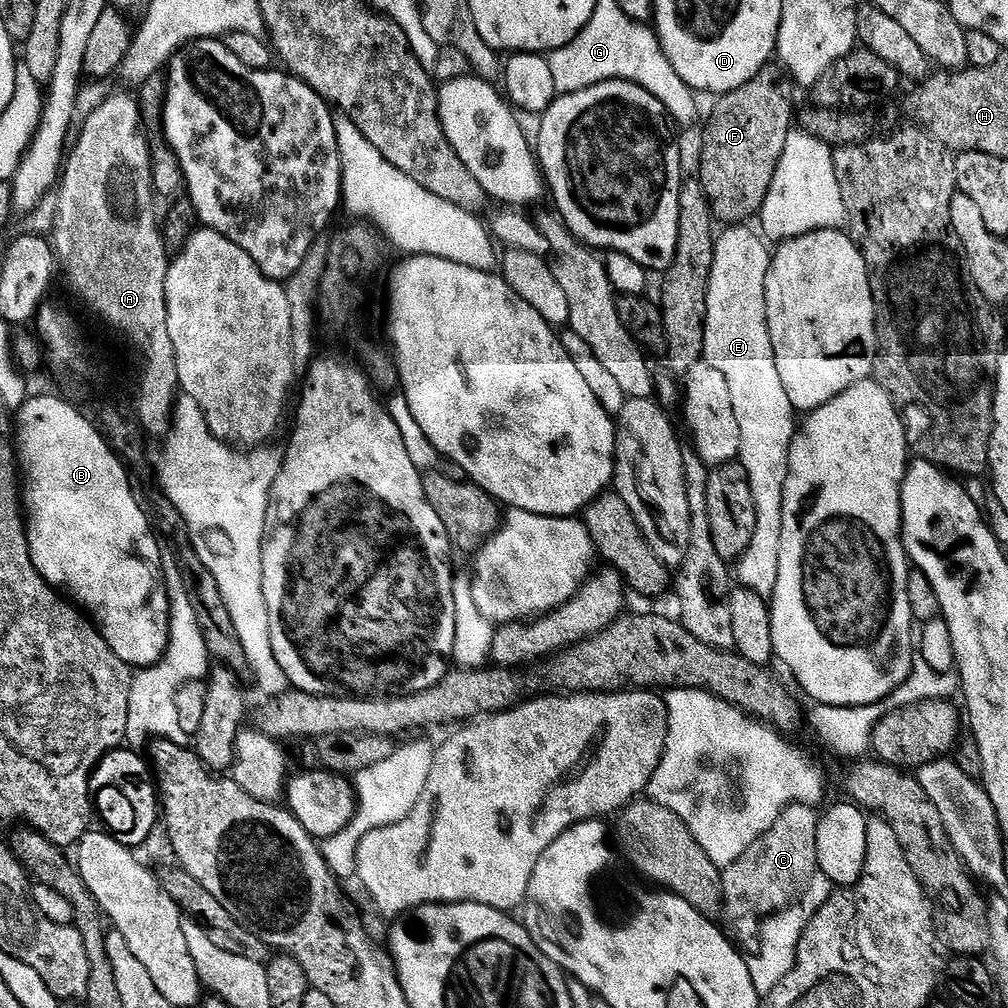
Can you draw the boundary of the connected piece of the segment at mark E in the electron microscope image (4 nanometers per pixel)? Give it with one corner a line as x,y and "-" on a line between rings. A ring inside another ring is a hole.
728,226
723,231
724,233
716,236
714,262
708,279
702,360
703,363
714,366
714,370
720,371
722,378
726,378
726,383
730,386
730,398
734,402
734,414
738,418
740,431
738,460
748,475
756,507
754,538
750,538
750,546
746,546
746,550
740,555
734,568
734,576
735,579
736,576
740,579
737,580
739,587
749,588
758,595
768,598
771,597
778,582
778,554
782,550
782,502
788,473
788,455
798,427
798,413
792,407
790,398
786,398
782,378
778,378
778,366
770,342
770,330
766,318
766,278
770,263
770,248
768,252
767,246
769,245
759,235
756,237
748,226

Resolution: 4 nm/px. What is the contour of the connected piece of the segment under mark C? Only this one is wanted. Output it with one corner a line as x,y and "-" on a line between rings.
790,804
778,818
778,822
774,822
774,826
770,830
766,830
766,834
762,834
762,838
758,838
758,842
754,842
754,846
750,846
750,850
746,850
746,854
742,854
742,858
738,858
738,862
734,862
729,868
723,869
722,872
722,890
724,891
724,911
722,913
722,924
726,929
727,935
731,937
737,945
749,946
755,945
760,938
760,926
768,917
773,916
775,912
780,912
784,908
789,908
792,904
800,899
800,895
806,890
806,886
816,876
818,867
816,855
818,854
818,828
820,816
817,809
811,804

